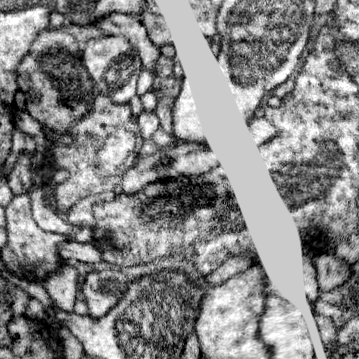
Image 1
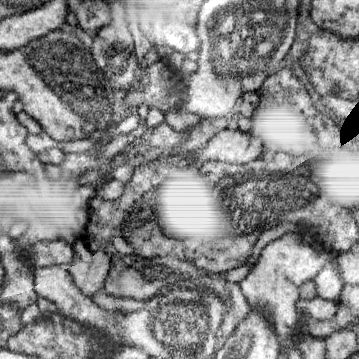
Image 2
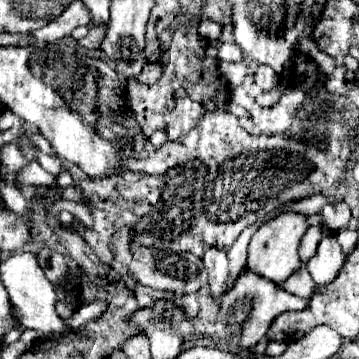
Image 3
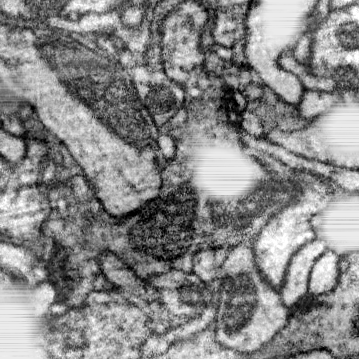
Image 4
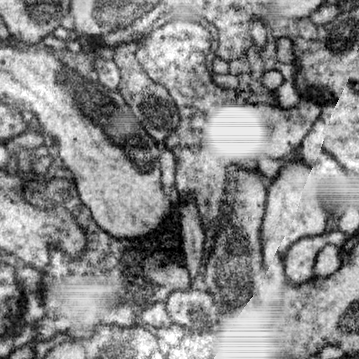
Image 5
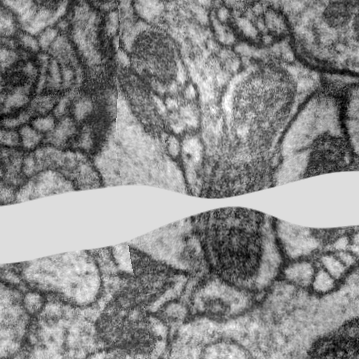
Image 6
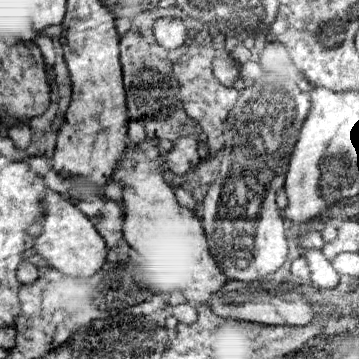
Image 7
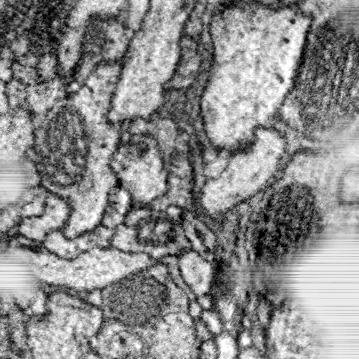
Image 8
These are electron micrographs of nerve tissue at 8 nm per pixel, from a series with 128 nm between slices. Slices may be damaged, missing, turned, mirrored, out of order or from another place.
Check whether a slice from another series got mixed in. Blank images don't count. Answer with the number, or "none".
8

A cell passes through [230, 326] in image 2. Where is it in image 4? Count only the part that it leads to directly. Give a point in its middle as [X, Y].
[204, 266]

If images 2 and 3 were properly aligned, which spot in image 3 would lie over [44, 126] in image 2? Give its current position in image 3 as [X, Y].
[56, 136]

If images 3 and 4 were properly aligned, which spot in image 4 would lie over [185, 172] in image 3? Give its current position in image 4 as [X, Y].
[181, 189]

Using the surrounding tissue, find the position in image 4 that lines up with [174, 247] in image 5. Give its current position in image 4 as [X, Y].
[179, 236]

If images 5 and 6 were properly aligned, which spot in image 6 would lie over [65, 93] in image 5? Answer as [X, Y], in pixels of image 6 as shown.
[68, 76]

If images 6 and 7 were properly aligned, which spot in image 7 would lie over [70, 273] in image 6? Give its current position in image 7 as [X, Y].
[68, 235]

